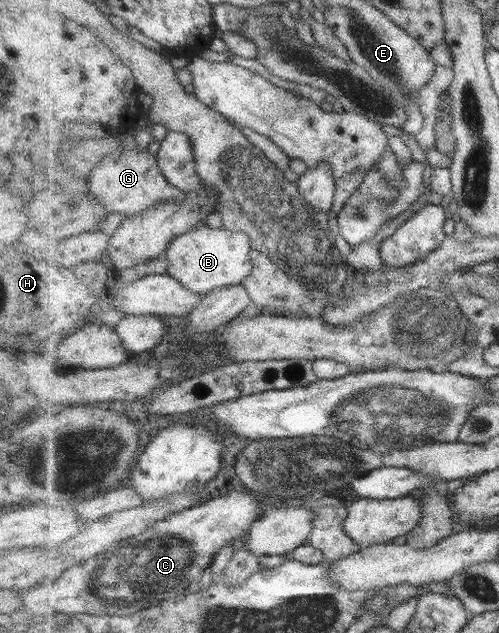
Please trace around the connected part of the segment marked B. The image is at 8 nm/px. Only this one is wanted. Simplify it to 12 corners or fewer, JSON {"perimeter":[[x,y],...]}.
{"perimeter":[[206,224],[178,236],[167,274],[206,295],[253,270],[247,233]]}

